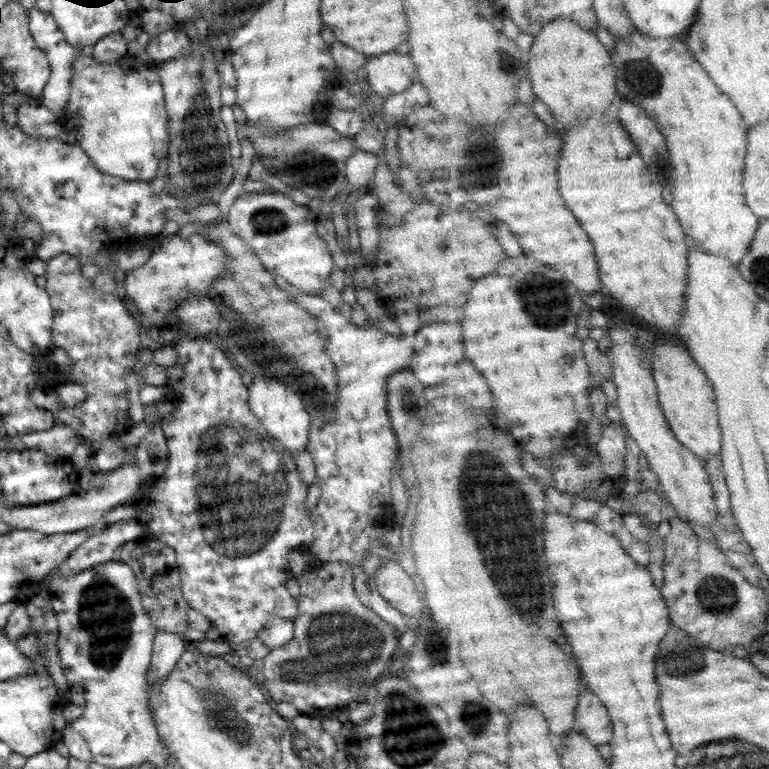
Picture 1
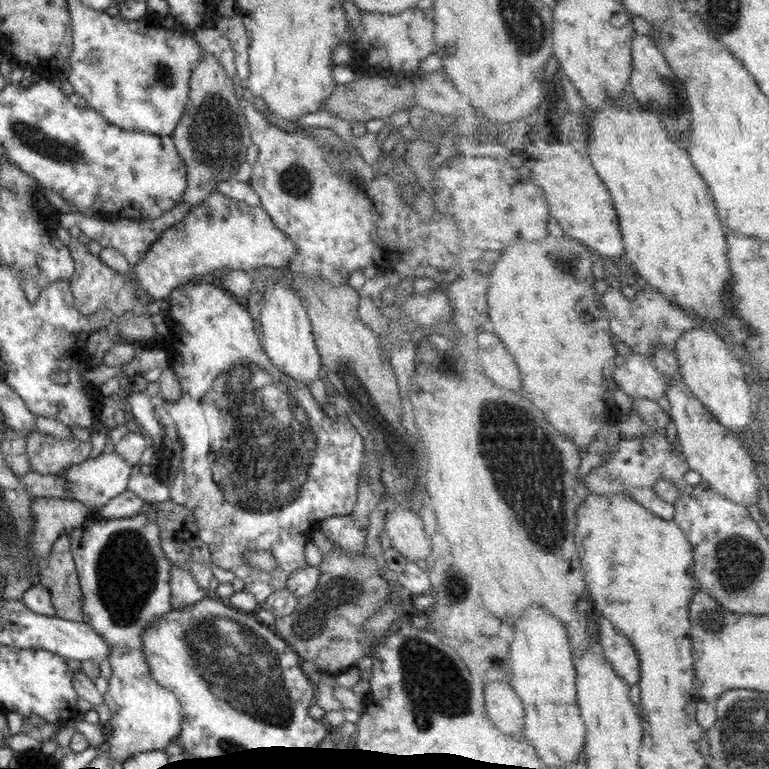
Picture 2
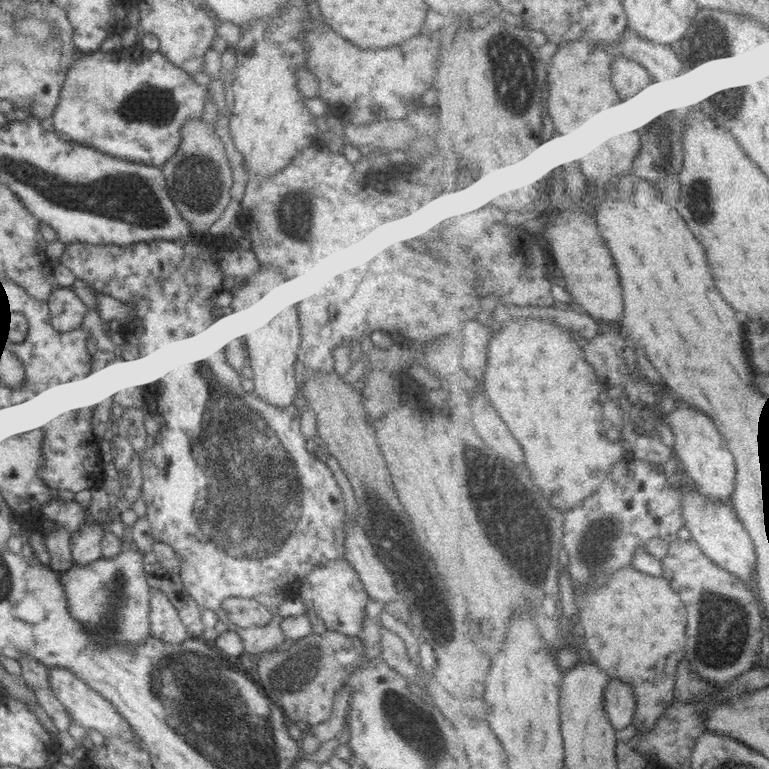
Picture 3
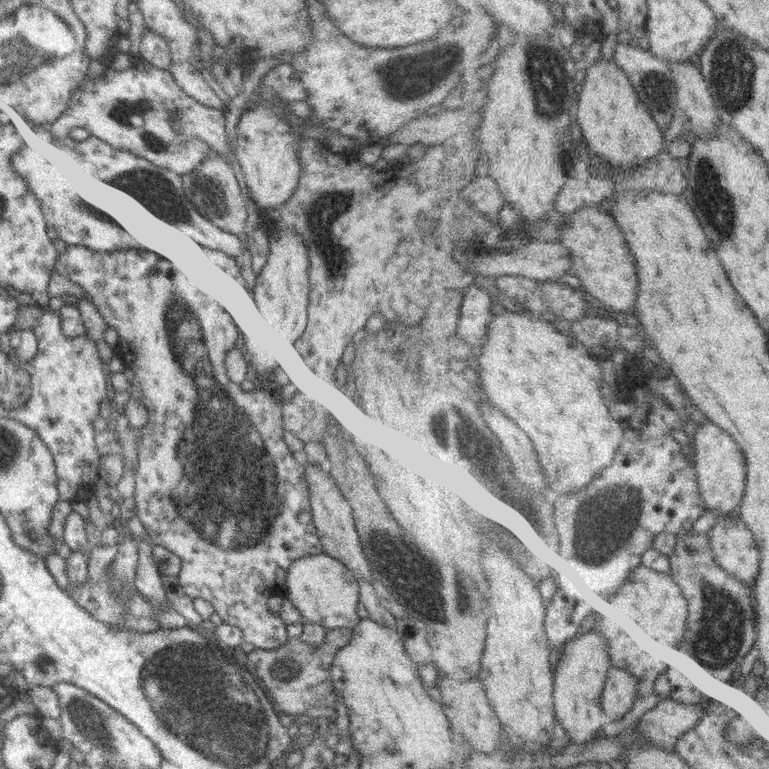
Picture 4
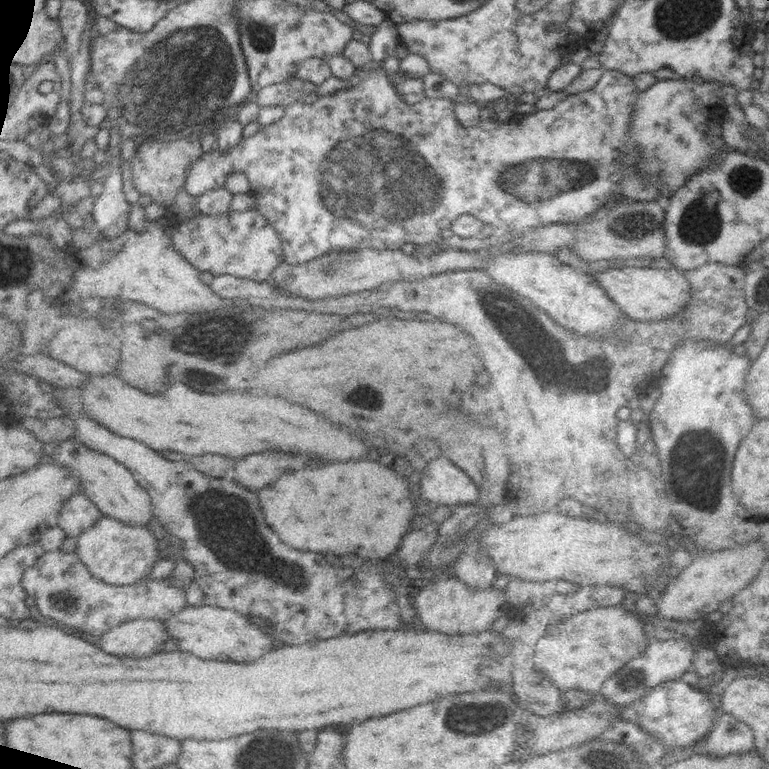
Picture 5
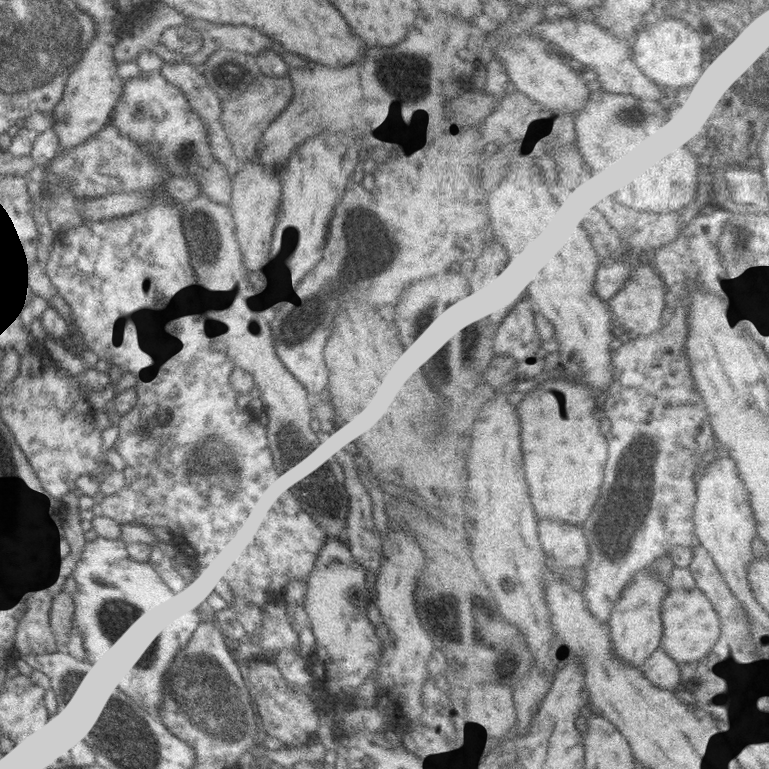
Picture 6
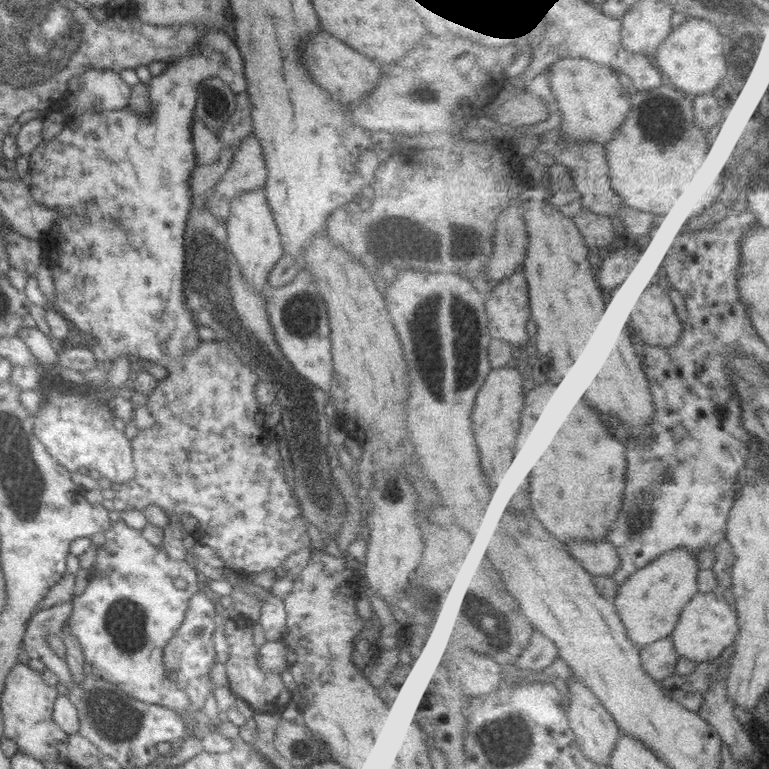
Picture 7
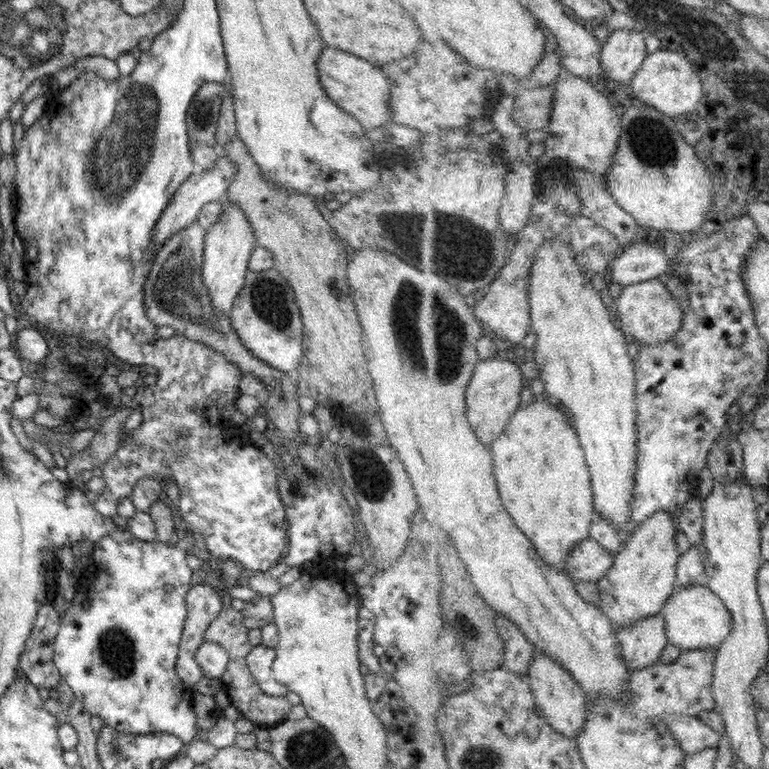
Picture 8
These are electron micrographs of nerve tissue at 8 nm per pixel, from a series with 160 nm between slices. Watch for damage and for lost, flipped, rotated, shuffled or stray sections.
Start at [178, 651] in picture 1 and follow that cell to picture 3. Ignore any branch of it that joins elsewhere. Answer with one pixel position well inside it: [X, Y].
[166, 626]

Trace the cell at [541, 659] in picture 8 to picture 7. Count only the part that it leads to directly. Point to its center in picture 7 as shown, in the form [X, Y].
[598, 731]

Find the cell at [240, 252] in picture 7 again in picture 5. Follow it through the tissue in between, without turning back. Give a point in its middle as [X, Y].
[641, 292]

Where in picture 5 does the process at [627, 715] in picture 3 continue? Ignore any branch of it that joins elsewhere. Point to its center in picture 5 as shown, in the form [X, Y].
[77, 514]

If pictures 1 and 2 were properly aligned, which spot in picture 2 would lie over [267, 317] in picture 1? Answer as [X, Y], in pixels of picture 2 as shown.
[283, 276]

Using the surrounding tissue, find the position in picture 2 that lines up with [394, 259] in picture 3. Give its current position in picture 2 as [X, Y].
[405, 207]

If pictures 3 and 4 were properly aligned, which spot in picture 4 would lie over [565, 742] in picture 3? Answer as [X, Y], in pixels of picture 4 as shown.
[555, 732]

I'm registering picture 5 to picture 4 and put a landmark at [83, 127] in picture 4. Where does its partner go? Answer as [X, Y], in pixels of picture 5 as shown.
[739, 129]

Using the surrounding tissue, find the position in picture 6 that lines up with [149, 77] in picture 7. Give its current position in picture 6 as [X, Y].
[160, 73]

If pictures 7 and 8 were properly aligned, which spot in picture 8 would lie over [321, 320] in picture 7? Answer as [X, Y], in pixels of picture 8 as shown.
[294, 301]

